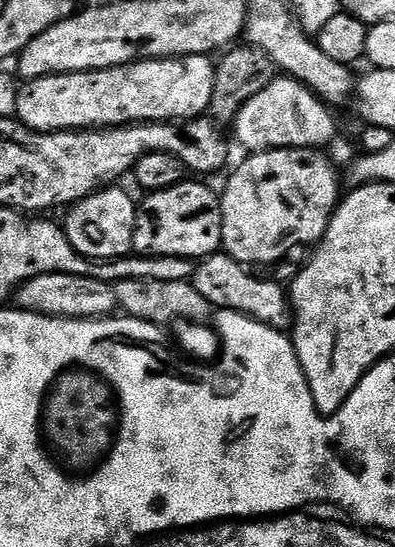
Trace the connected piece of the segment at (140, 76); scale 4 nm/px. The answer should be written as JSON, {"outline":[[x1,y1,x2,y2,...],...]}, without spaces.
{"outline":[[193,54,187,58,139,60,107,70,85,70,75,74,49,74,43,78,31,78,20,85,20,100,16,100,16,118,28,128,45,134,57,130,92,130,140,122,172,122,197,118,210,109,215,65,213,57]]}

